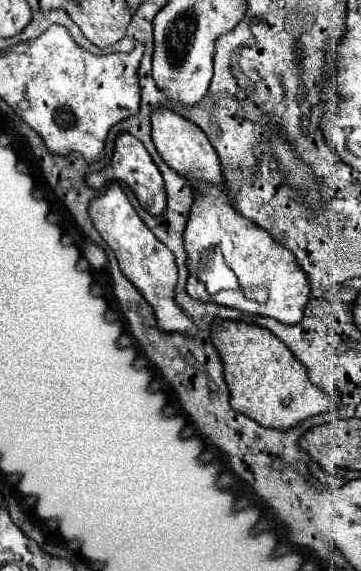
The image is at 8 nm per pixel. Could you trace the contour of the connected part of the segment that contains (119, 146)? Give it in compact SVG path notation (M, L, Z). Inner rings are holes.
M120 133L118 135L118 139L116 139L116 151L114 151L114 157L112 157L112 161L110 161L108 167L104 167L102 171L86 175L86 183L92 189L100 189L100 187L104 187L110 181L124 181L134 191L134 195L136 195L138 203L142 205L142 209L146 209L150 215L162 215L164 213L164 209L166 209L164 179L162 179L158 167L154 165L152 157L148 155L146 147L142 145L142 141L136 139L130 133Z

